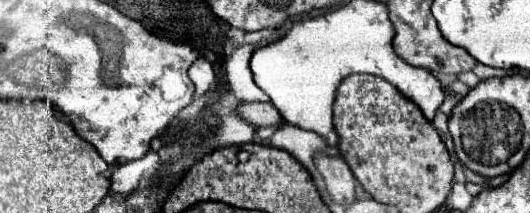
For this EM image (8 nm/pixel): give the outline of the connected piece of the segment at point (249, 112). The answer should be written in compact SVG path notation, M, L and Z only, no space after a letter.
M244 103L238 107L238 113L246 117L246 121L258 125L258 127L270 127L270 125L284 125L284 117L278 115L276 107L270 103Z

